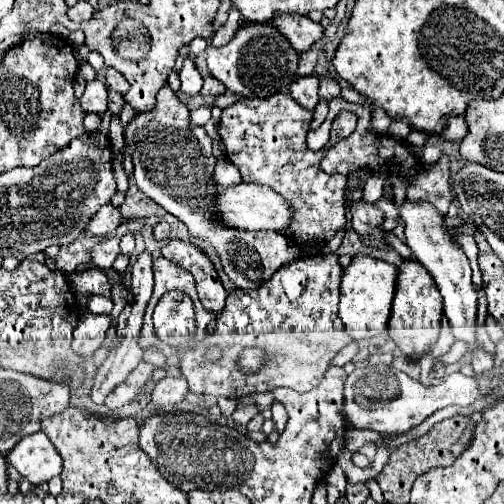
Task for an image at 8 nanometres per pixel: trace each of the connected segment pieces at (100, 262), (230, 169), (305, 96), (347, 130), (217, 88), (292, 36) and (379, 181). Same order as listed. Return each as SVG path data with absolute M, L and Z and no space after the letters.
M117 237L110 238L104 244L100 244L100 246L96 246L92 250L92 260L94 260L96 268L100 268L100 270L108 270L110 268L110 264L120 254L119 242L120 240Z
M216 158L216 166L214 166L214 182L220 186L220 188L228 188L232 184L238 184L242 178L240 178L240 172L232 166L232 162L228 162L226 158Z
M300 76L296 78L296 82L292 82L290 94L300 106L304 106L306 110L314 110L320 100L318 86L320 86L318 76Z
M350 112L340 114L340 116L336 118L336 122L334 122L334 126L332 126L332 136L330 136L326 148L328 148L330 144L336 144L336 142L338 142L340 138L344 138L346 134L352 134L354 128L356 128L356 116L350 114Z
M204 76L204 86L202 86L202 96L220 96L226 92L226 86L218 82L214 76Z
M288 14L288 18L276 18L276 28L290 40L290 44L298 52L308 52L314 42L318 42L324 36L324 28L318 22L312 22L310 18L300 18L296 14Z
M372 174L364 186L364 202L378 202L384 198L384 176L382 174Z

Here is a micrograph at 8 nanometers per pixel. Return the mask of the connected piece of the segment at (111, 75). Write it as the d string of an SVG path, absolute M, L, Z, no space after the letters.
M108 68L108 70L106 70L106 82L108 82L108 86L110 86L112 90L116 90L118 94L126 94L126 90L128 90L126 78L122 78L122 74L120 74L118 70L114 70L114 68Z

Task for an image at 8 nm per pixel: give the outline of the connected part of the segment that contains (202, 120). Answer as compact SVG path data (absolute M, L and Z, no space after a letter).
M201 106L190 111L191 121L200 126L204 126L211 118L211 109Z

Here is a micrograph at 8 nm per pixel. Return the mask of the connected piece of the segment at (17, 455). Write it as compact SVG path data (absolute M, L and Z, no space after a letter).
M44 432L22 438L10 452L8 462L32 484L44 484L62 472L62 458Z

